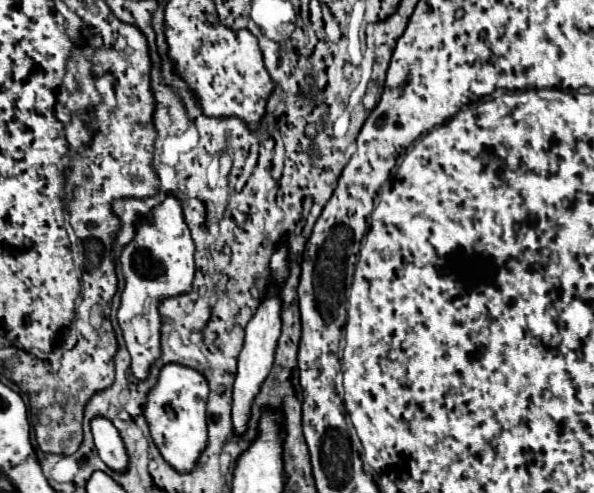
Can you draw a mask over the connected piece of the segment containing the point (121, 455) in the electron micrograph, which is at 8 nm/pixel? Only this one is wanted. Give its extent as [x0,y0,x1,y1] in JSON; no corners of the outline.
[91,418,129,472]

